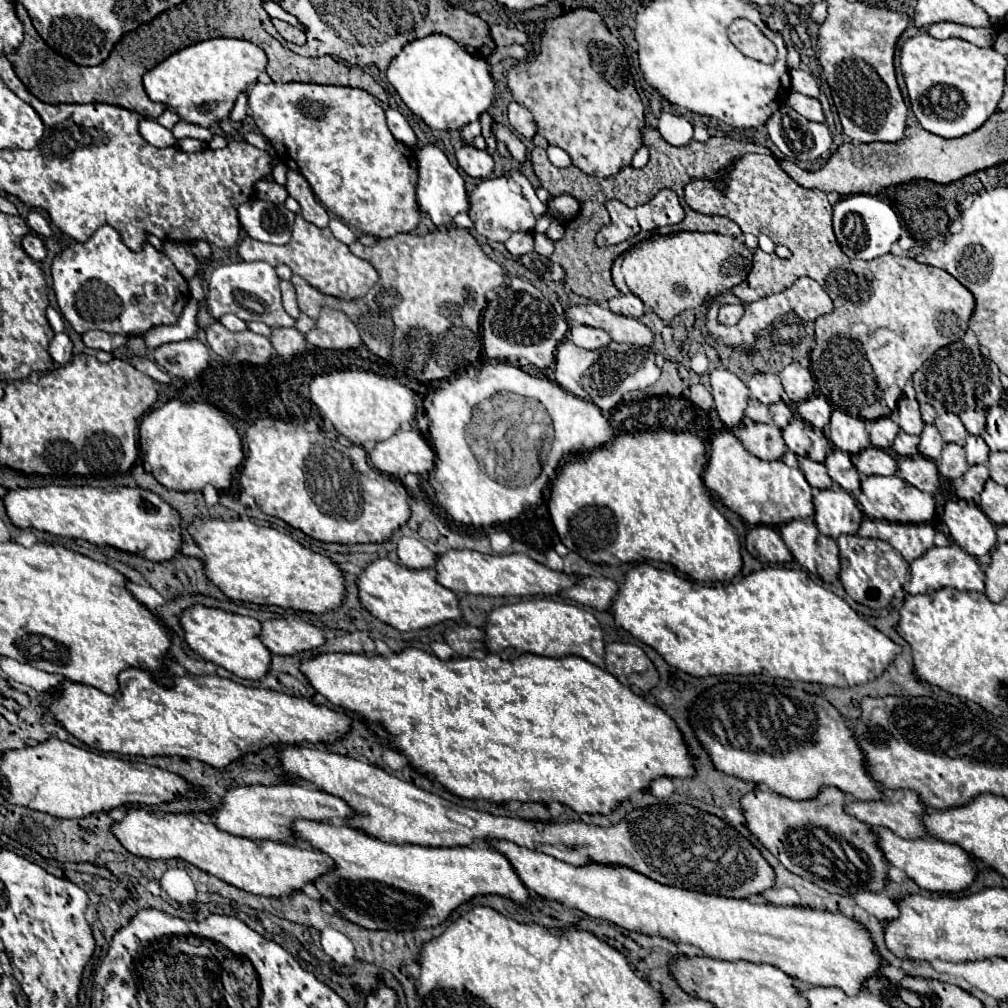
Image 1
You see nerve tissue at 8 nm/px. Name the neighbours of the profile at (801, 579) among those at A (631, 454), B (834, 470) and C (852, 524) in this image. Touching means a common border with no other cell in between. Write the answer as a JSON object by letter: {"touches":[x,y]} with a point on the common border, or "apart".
{"A":{"touches":[704,583]},"B":"apart","C":"apart"}

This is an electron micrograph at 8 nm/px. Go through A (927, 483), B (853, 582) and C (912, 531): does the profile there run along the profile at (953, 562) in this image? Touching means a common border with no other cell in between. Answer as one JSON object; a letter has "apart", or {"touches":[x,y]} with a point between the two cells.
{"A":"apart","B":{"touches":[908,577]},"C":{"touches":[923,554]}}

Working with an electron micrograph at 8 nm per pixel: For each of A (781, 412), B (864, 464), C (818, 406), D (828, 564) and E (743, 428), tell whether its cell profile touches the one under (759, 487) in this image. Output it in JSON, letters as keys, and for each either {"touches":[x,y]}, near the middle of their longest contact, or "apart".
{"A":"apart","B":"apart","C":"apart","D":{"touches":[794,519]},"E":{"touches":[749,451]}}

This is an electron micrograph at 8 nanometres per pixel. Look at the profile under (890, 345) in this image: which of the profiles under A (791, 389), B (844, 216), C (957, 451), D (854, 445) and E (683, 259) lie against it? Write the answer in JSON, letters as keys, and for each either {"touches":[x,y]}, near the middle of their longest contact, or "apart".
{"A":{"touches":[814,379]},"B":{"touches":[841,248]},"C":"apart","D":{"touches":[851,414]},"E":{"touches":[748,272]}}

